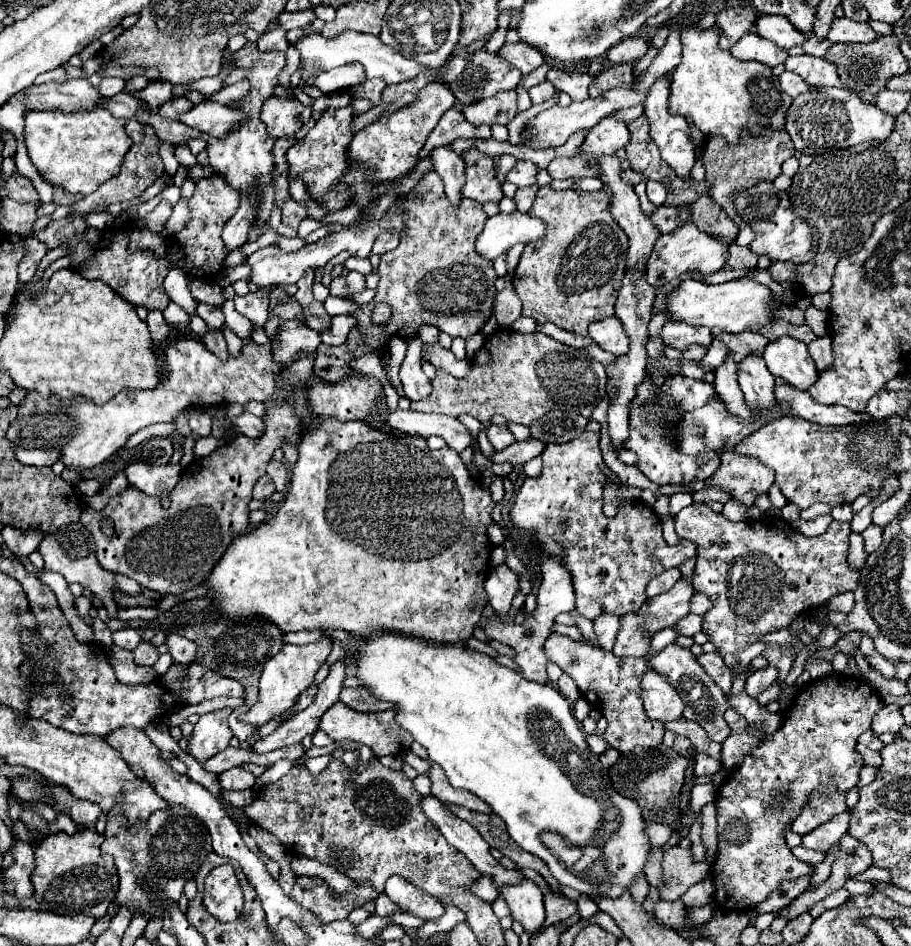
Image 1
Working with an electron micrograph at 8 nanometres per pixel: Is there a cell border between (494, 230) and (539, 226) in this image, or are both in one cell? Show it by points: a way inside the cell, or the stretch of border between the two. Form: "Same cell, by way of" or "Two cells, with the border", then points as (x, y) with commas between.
Same cell, by way of (516, 225)

